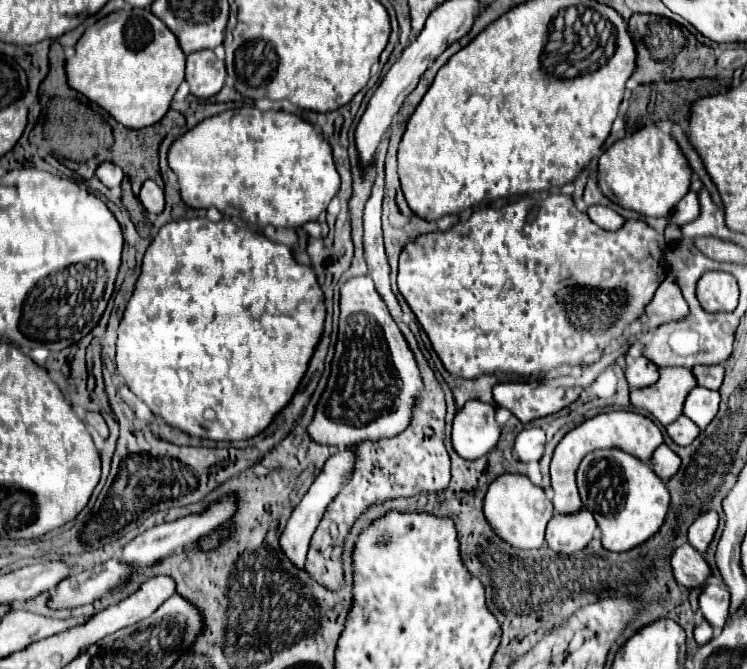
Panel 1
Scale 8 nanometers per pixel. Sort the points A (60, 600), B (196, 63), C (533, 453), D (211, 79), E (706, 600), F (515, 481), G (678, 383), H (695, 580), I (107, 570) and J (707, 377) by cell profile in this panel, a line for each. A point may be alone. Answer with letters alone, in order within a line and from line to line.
A I
B D
C
E
F
G
H
J

